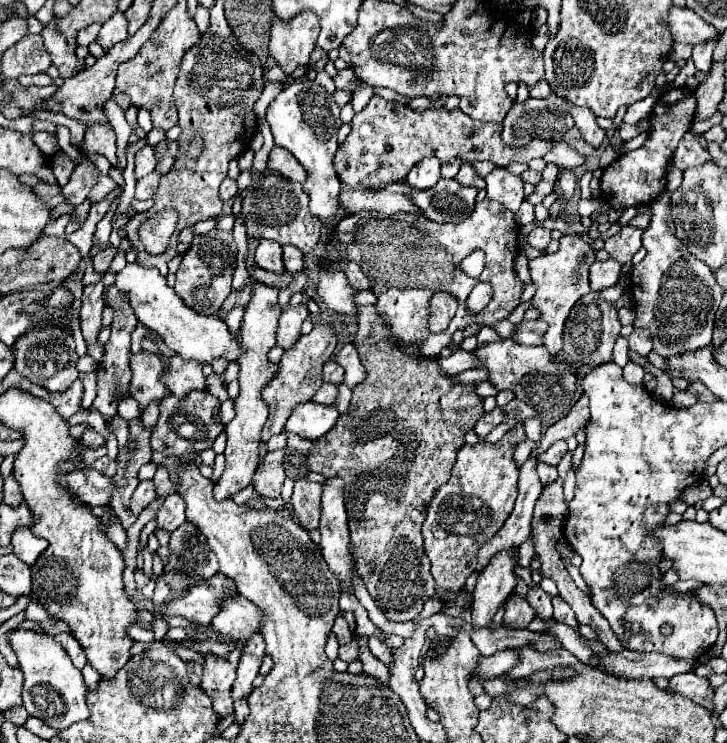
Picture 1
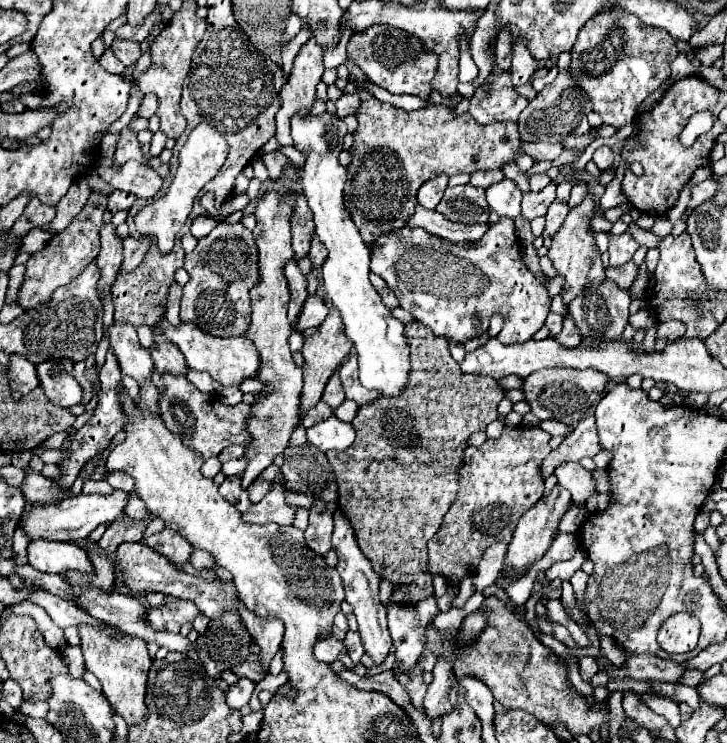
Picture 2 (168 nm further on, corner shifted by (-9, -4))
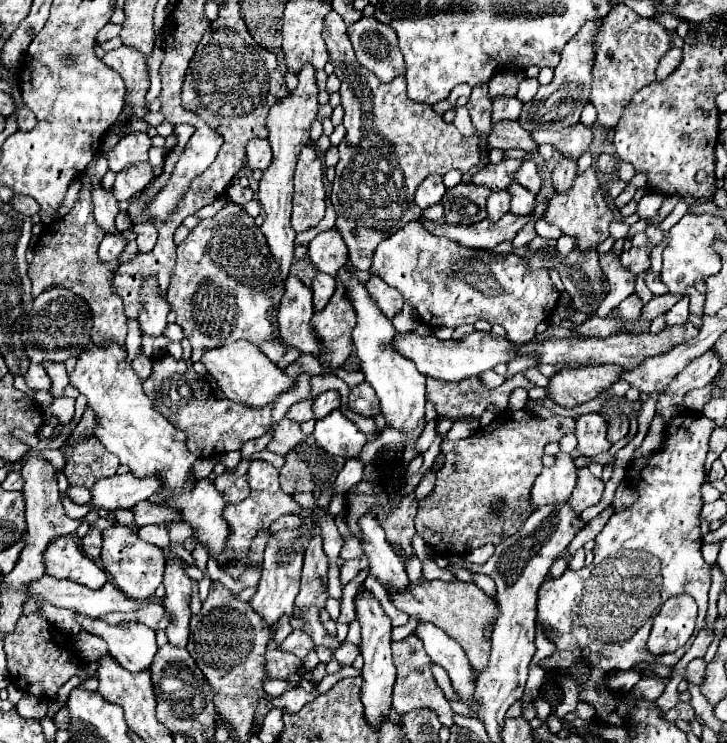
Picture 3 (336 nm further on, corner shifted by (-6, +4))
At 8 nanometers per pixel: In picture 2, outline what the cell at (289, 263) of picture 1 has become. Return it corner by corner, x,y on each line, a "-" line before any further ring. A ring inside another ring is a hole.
299,195
297,197
297,207
295,213
291,217
291,233
293,233
293,251
295,251
295,259
301,261
309,255
309,241
313,237
315,231
315,223
313,223
313,213
309,211
305,197

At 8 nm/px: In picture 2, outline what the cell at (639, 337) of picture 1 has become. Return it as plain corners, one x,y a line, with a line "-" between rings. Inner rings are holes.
665,321
665,323
659,323
657,325
657,331
655,331
655,339
665,339
667,343
673,343
677,341
681,335
683,335
683,327
681,323
673,323
673,321

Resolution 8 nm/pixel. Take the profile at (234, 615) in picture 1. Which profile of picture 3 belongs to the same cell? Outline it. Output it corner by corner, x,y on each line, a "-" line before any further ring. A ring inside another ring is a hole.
112,525
102,531
102,567
112,577
112,581
118,585
120,591
124,591
130,599
146,601
154,595
156,587
162,584
162,575
165,571
165,557
162,549
156,545
150,545
142,541
130,527
126,525

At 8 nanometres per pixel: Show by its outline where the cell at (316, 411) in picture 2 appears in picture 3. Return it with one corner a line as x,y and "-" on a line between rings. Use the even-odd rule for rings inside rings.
296,403
296,407
290,407
290,411
286,413
286,417
288,417
290,421
304,423
304,421
314,419
314,413
310,411
310,403

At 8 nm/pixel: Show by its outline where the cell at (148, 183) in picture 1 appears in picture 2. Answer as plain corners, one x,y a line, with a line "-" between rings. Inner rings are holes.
127,161
117,173
111,171
111,163
99,163
97,171
115,189
133,193
141,199
153,199
163,183
163,179
151,167
137,161

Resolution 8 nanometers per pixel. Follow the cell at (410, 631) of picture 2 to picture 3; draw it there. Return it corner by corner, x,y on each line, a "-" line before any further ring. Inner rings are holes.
374,511
364,513
358,519
358,527
362,533
362,537
360,537
362,549
370,559
370,573
374,577
378,577
382,585
390,583
392,591
406,589
410,585
410,581
406,577
404,563
400,561
396,551
386,541
384,529
380,527
380,521
374,515

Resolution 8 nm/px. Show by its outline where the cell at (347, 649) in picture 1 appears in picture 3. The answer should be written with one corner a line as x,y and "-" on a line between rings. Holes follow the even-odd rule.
294,629
280,645
278,645
280,651
286,651
286,653
292,653
300,659
304,659
308,655
308,651
314,649
314,643
310,643
310,635
306,635
302,629

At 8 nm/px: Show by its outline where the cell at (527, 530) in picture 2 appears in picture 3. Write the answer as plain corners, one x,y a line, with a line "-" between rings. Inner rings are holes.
558,453
556,463
552,467
544,467
542,473
536,477
532,487
532,503
534,507
542,507
554,501
566,501
572,495
576,485
578,471
570,455

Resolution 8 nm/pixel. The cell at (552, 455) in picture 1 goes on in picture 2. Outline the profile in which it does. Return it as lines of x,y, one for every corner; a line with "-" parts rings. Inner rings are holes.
579,461
563,463
555,469
555,475
559,483
571,491
575,503
585,503
585,499
595,491
595,483
591,479
591,473
581,467

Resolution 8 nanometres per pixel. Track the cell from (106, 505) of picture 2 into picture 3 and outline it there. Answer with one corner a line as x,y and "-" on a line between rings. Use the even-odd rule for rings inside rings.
132,473
100,479
92,487
92,505
98,509
132,509
136,503
146,501
162,489
160,475
136,477

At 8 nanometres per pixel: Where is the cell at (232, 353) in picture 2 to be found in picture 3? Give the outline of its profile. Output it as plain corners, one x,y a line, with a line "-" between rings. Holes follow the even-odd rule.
246,341
232,343
230,347
218,347
216,351
206,351
202,363
206,365
208,373
216,379
218,387
230,401
242,403
252,409
266,407
278,395
286,393
294,385
292,377
288,377
282,369
278,369
256,345

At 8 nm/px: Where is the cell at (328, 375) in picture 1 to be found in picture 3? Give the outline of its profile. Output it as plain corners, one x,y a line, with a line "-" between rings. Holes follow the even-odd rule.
326,391
322,395
318,395
312,403
312,411
314,411
314,419
324,419
330,411
340,407
340,395
336,391

